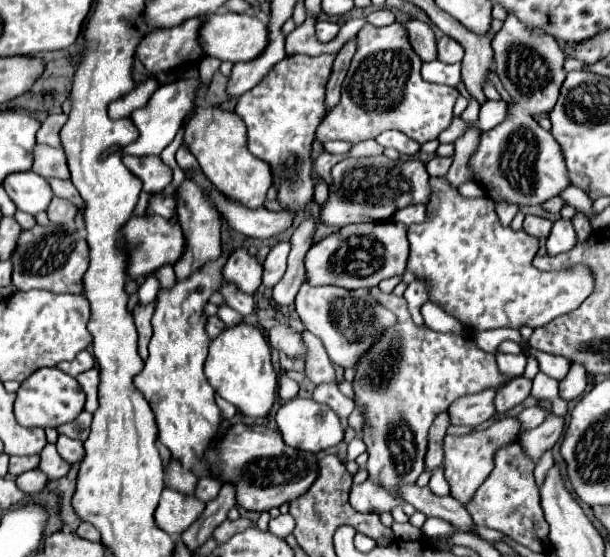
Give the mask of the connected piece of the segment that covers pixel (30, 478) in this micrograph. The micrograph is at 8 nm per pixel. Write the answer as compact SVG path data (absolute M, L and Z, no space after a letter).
M28 470L28 472L24 472L24 474L20 474L20 476L16 478L16 484L18 484L18 488L20 488L22 492L26 492L26 494L36 494L36 492L44 490L46 480L48 480L46 474L42 474L40 470Z

